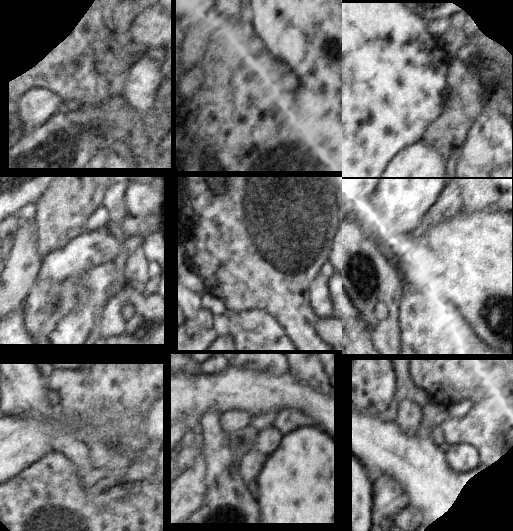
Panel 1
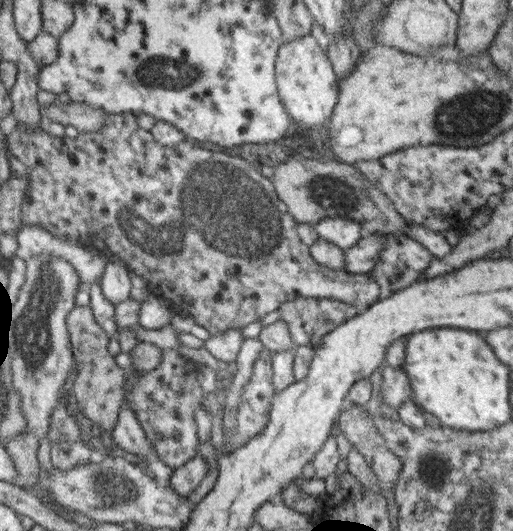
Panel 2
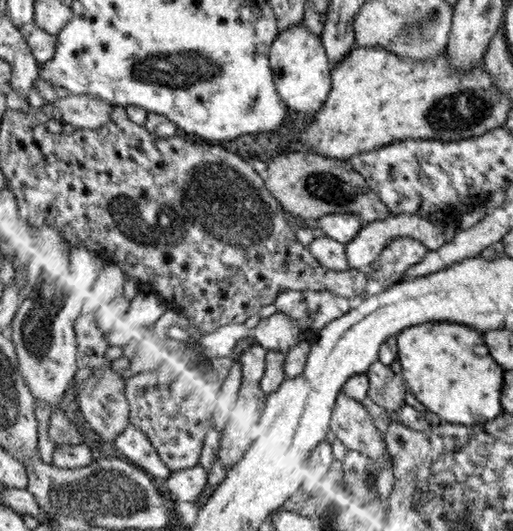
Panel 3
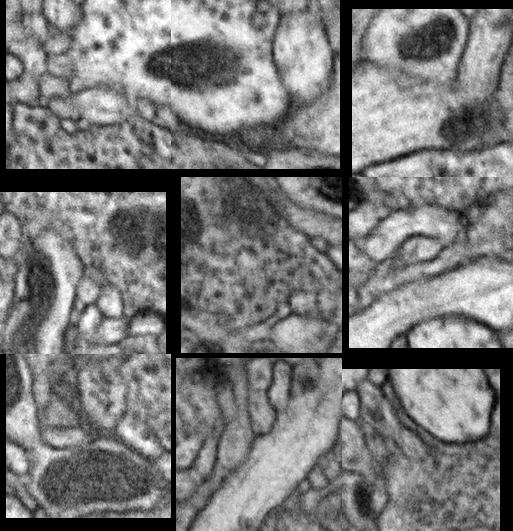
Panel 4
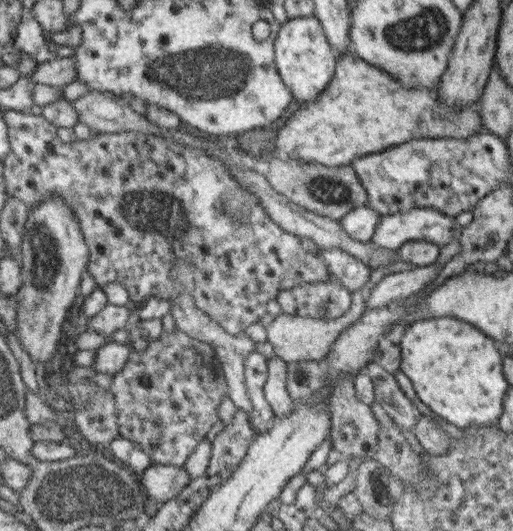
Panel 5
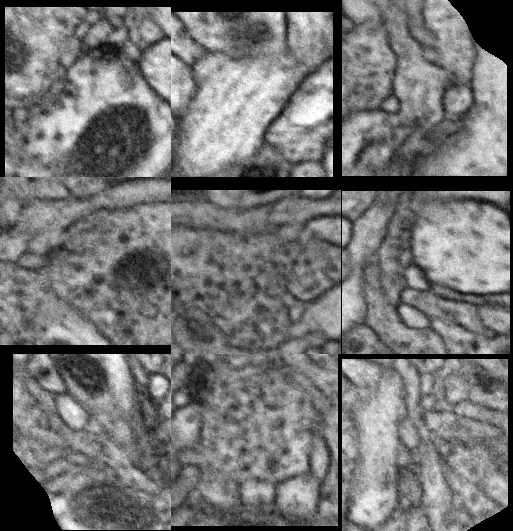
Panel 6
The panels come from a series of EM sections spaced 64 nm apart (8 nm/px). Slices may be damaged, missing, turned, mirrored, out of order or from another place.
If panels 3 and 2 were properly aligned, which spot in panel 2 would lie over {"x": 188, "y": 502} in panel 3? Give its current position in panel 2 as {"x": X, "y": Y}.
{"x": 183, "y": 498}

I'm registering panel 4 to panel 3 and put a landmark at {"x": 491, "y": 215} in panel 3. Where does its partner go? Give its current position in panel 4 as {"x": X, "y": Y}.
{"x": 502, "y": 213}

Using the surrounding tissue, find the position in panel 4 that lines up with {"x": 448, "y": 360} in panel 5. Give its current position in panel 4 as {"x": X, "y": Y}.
{"x": 434, "y": 374}

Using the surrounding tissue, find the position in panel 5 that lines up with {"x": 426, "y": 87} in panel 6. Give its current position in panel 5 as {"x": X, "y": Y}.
{"x": 502, "y": 224}

